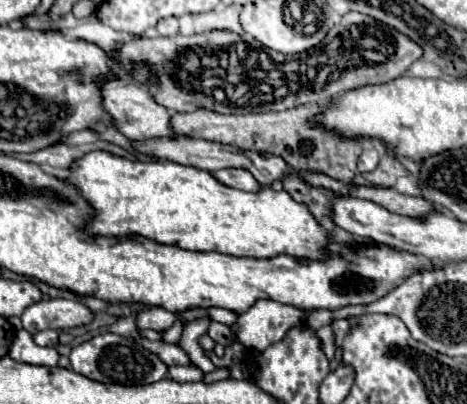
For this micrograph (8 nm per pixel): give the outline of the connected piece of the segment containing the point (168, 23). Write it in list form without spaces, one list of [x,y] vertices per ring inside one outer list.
[[[167,17],[167,19],[161,19],[161,21],[157,23],[157,31],[159,31],[159,35],[163,35],[163,37],[173,37],[173,35],[179,31],[177,25],[179,25],[179,21],[177,21],[175,17]]]

